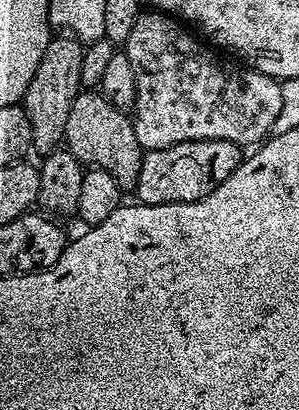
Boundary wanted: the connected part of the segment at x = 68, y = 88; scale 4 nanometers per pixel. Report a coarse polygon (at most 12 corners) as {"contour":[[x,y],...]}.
{"contour":[[51,38],[24,106],[35,152],[65,140],[83,44]]}

